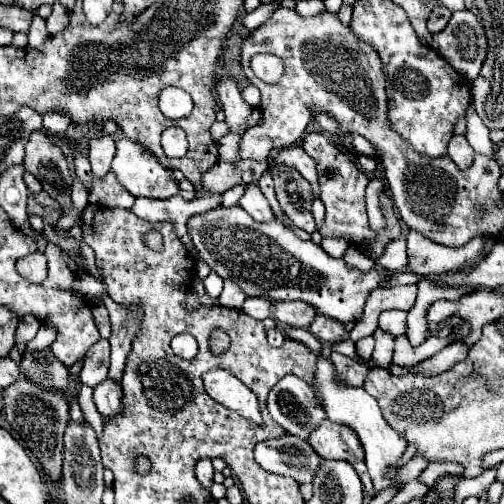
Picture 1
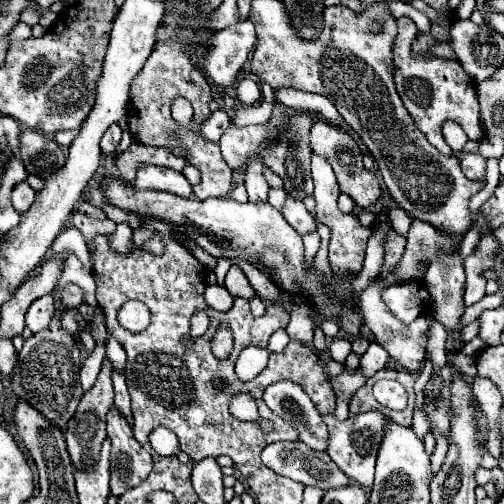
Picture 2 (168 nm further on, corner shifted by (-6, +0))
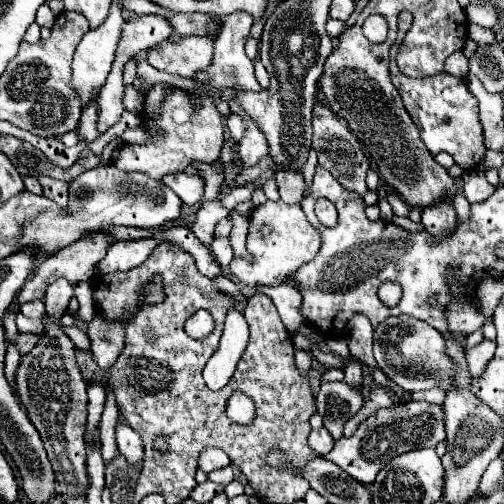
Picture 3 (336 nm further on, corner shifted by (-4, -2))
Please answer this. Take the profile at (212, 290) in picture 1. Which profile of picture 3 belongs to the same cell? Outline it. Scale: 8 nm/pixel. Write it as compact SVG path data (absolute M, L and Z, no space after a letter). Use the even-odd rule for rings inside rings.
M216 238L216 240L212 242L210 250L212 250L216 262L226 270L228 264L230 264L230 260L234 258L234 252L232 252L232 246L230 246L230 240L228 240L228 238Z

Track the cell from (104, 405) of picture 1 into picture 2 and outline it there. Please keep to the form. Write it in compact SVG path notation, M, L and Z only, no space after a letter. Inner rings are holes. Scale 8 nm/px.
M116 406L108 412L108 438L112 440L112 478L110 492L122 496L124 490L138 486L152 470L150 454L136 442L128 420Z

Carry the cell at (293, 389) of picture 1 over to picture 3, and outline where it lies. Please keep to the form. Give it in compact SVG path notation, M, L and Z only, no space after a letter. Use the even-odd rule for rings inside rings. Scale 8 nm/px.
M326 428L312 430L308 442L310 442L310 448L312 448L316 454L320 454L320 456L326 456L326 454L332 450L332 446L334 446L334 440L332 440L330 432L326 432Z

